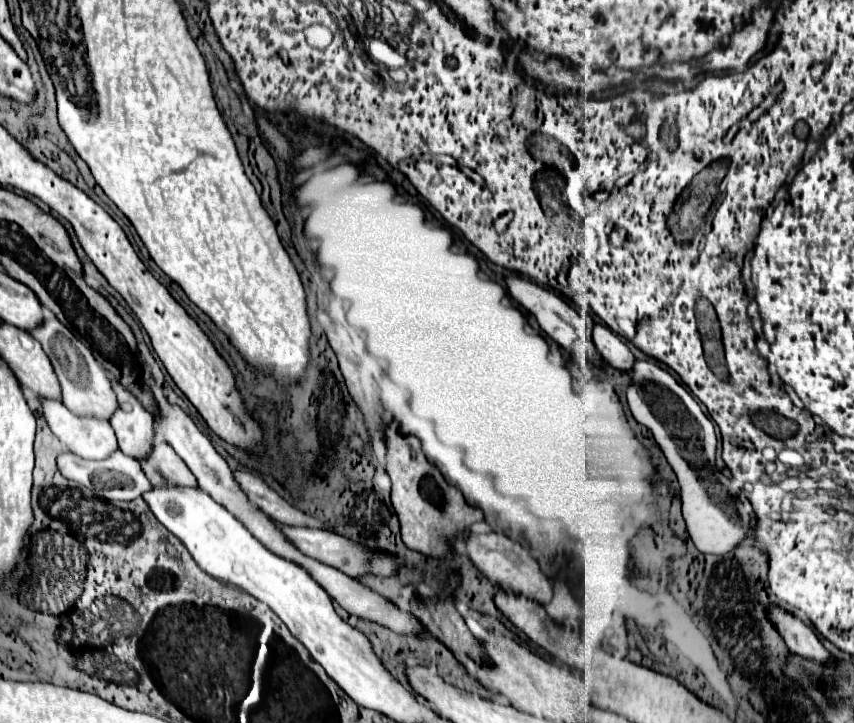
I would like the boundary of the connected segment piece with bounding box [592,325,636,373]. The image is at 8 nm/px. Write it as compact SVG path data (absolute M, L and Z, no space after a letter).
M594 325L592 337L594 337L596 349L602 353L604 361L610 367L614 367L616 371L622 371L622 373L630 373L636 359L634 359L632 351L626 347L626 343L616 333L612 333L606 325Z

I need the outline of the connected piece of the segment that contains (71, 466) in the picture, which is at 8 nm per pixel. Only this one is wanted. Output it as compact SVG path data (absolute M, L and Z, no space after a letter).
M64 451L58 457L58 467L64 477L68 477L76 483L82 483L86 489L92 489L96 495L100 495L100 489L104 489L108 501L134 501L152 489L140 463L136 459L132 461L132 457L126 457L122 451L116 451L112 457L108 457L104 461L86 461L82 457L76 457L74 453Z

